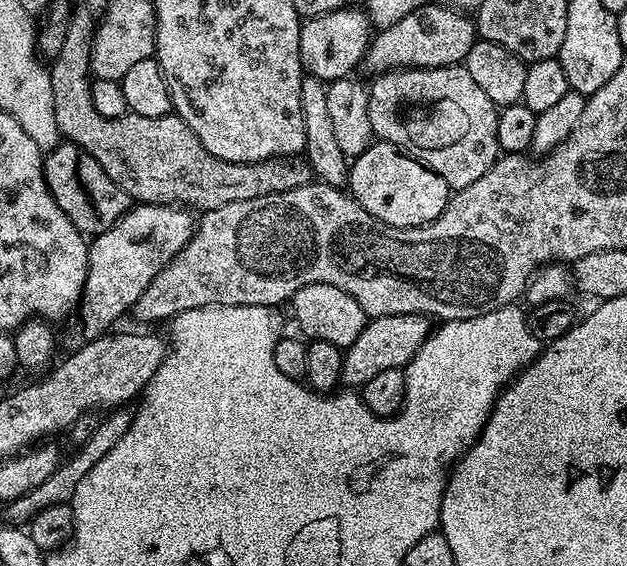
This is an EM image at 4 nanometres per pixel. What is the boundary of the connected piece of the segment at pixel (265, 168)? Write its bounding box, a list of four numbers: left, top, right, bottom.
[50,6,313,213]

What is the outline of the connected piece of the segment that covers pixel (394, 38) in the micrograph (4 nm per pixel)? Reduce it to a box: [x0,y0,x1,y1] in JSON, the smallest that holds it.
[363,2,478,74]

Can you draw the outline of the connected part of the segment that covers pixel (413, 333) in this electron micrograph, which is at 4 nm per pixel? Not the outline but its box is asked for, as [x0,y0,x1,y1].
[341,314,430,390]

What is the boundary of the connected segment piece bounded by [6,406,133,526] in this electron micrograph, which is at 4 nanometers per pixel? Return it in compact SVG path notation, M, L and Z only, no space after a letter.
M124 406L109 411L101 419L100 425L94 430L94 434L90 434L87 442L78 450L73 451L71 453L72 457L69 460L67 457L67 459L61 462L54 470L54 474L50 474L50 478L46 478L46 482L42 482L42 486L30 490L30 494L22 494L22 498L7 501L7 523L12 526L24 526L33 520L40 511L46 510L47 507L58 506L59 504L71 504L74 494L78 490L78 482L82 482L84 475L95 464L100 462L110 450L114 450L118 438L122 438L122 434L126 434L126 430L131 426L132 418L133 413Z

